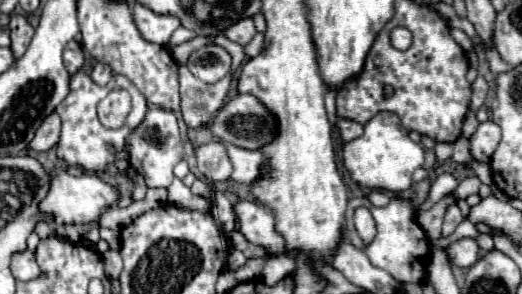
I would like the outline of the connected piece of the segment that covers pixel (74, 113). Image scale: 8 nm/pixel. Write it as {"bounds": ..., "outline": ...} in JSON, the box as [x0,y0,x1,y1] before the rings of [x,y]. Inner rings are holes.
{"bounds":[56,70,148,172],"outline":[[[82,70],[76,72],[70,80],[70,92],[68,96],[58,104],[56,112],[58,116],[62,118],[62,136],[60,136],[60,142],[58,142],[58,156],[68,164],[68,166],[82,166],[86,170],[92,170],[92,172],[98,172],[98,170],[104,170],[108,162],[114,162],[114,156],[110,154],[108,150],[108,144],[114,144],[116,150],[118,150],[118,156],[120,158],[128,158],[128,154],[124,152],[124,144],[126,144],[126,136],[142,122],[144,114],[146,114],[148,106],[146,106],[146,98],[140,94],[140,90],[130,84],[128,78],[124,76],[114,76],[106,86],[96,86],[92,82],[92,78],[88,74],[84,74]],[[116,88],[122,88],[126,92],[130,92],[132,96],[132,110],[126,118],[126,124],[118,130],[110,130],[110,128],[104,128],[98,120],[98,114],[96,114],[96,106],[98,102],[110,94],[112,90]]]}

